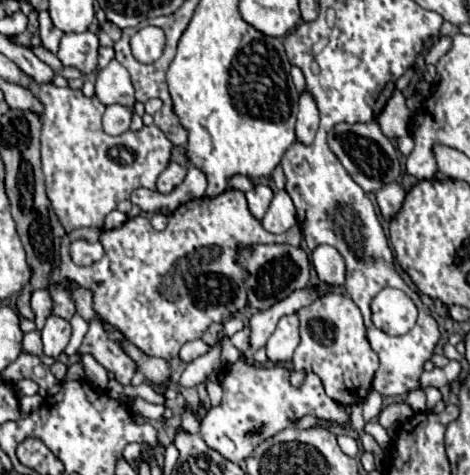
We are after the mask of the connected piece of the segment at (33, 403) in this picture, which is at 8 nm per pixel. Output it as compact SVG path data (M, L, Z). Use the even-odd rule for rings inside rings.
M40 394L23 396L19 399L19 407L22 412L29 414L33 410L40 408L43 402L44 398Z

